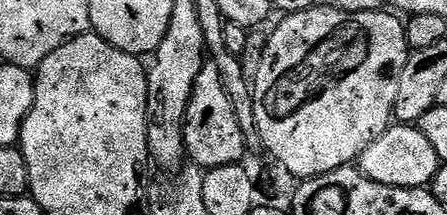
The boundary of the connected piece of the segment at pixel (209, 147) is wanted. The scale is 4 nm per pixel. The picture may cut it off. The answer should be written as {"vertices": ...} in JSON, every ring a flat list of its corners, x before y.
{"vertices":[[211,61,205,62,198,73,198,81,194,81,192,86,192,96,184,122,184,150,187,158,200,169,240,163,244,151,246,152,242,125,238,125,238,117,234,113,234,105,230,105,230,97,218,73,218,65]]}

